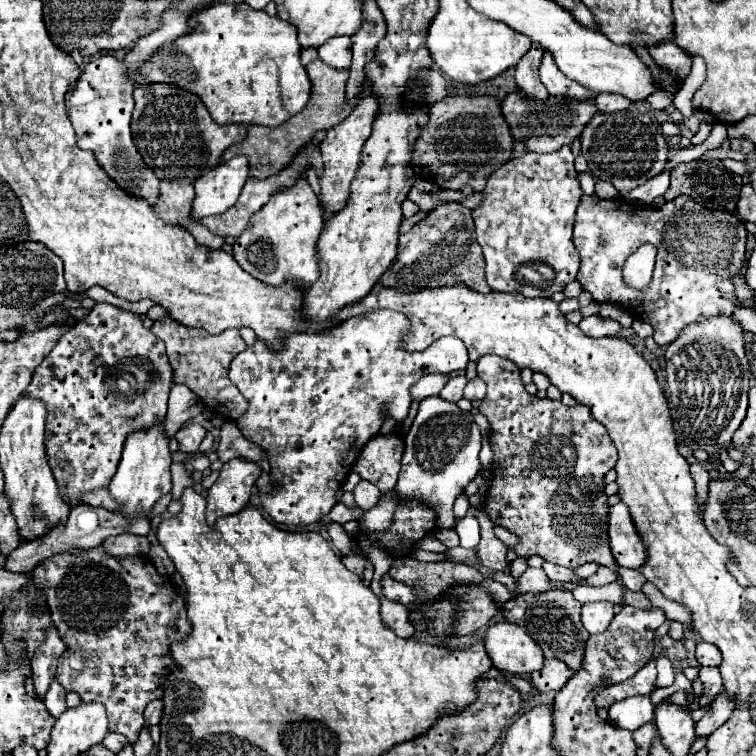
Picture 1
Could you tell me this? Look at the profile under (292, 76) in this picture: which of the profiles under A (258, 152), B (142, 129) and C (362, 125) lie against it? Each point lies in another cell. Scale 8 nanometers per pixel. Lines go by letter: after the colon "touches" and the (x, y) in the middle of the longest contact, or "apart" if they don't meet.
A: touches (296, 113)
B: touches (201, 101)
C: apart

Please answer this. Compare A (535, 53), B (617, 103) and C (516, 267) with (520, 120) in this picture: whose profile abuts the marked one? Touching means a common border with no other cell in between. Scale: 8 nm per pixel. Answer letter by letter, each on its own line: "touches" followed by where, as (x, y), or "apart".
A: touches (532, 99)
B: touches (596, 106)
C: touches (549, 152)

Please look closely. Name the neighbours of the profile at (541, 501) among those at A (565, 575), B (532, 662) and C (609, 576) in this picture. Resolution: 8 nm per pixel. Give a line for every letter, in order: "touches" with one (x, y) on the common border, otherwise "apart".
A: touches (560, 565)
B: apart
C: touches (608, 567)

